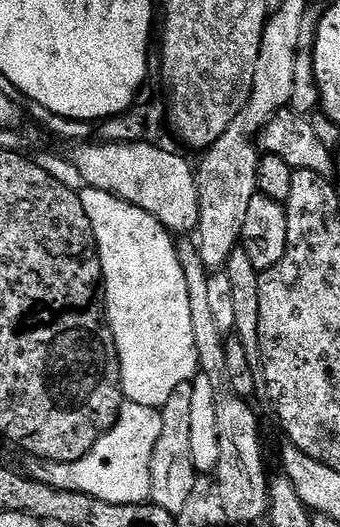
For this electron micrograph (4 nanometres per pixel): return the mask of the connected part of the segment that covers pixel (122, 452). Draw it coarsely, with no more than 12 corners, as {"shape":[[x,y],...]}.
{"shape":[[123,402],[80,461],[31,479],[120,505],[150,499],[159,408]]}

